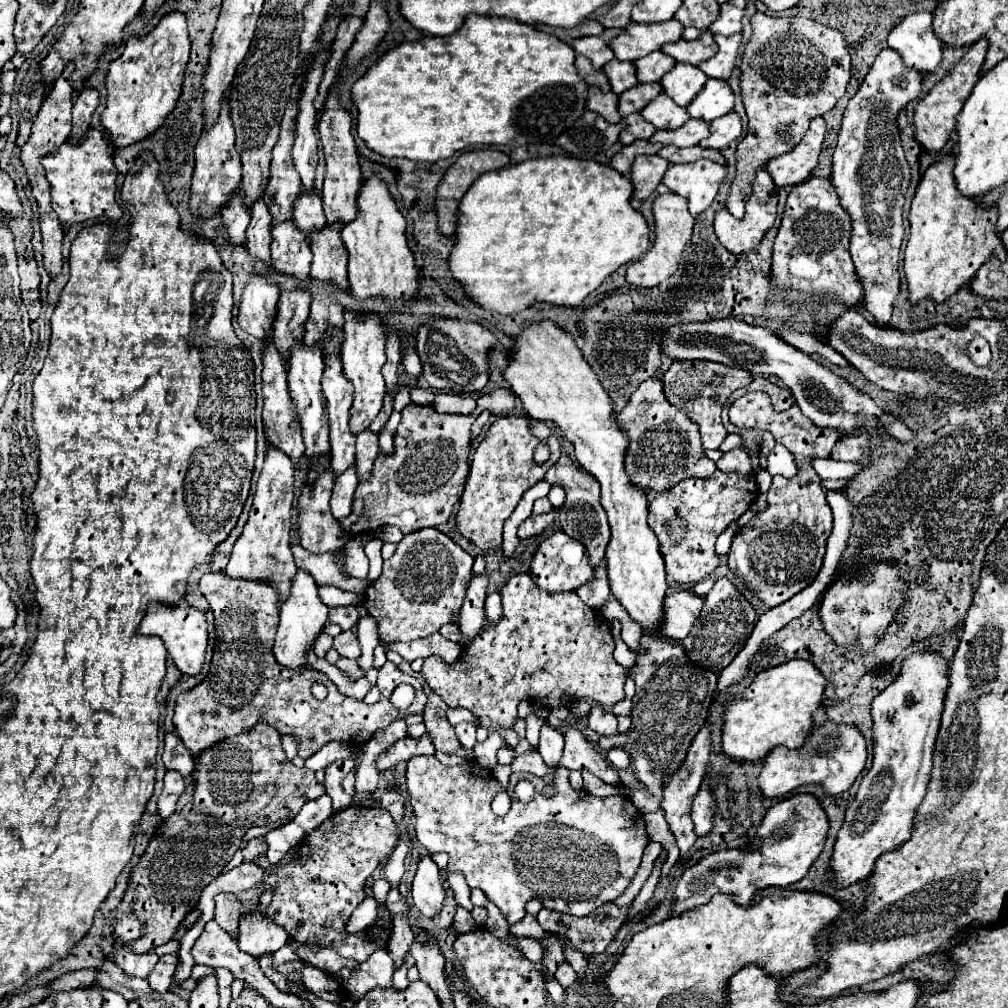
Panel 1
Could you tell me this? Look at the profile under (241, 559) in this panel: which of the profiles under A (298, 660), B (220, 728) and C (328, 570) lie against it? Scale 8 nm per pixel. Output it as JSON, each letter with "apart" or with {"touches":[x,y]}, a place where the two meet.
{"A":{"touches":[290,587]},"B":{"touches":[254,580]},"C":{"touches":[293,557]}}

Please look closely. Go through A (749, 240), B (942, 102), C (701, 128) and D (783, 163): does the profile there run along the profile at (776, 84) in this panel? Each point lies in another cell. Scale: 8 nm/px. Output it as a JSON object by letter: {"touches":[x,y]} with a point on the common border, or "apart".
{"A":{"touches":[747,198]},"B":"apart","C":"apart","D":{"touches":[797,143]}}

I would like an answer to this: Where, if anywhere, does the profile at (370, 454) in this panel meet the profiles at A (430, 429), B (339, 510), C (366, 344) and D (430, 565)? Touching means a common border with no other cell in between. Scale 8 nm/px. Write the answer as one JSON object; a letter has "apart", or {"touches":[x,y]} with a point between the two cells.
{"A":{"touches":[371,471]},"B":{"touches":[355,473]},"C":{"touches":[362,431]},"D":"apart"}

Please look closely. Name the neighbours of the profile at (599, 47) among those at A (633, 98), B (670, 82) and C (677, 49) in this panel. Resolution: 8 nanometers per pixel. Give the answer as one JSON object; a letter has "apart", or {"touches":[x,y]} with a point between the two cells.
{"A":"apart","B":"apart","C":"apart"}

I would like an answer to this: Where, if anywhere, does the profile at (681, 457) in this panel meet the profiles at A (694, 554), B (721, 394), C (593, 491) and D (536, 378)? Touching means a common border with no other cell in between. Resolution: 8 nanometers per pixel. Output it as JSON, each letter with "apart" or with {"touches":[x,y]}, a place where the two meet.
{"A":{"touches":[688,478]},"B":{"touches":[683,410]},"C":"apart","D":{"touches":[625,455]}}

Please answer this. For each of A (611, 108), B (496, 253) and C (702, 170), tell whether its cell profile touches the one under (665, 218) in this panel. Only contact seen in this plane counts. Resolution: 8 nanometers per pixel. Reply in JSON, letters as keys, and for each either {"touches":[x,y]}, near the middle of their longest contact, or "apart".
{"A":"apart","B":{"touches":[645,253]},"C":{"touches":[687,202]}}

